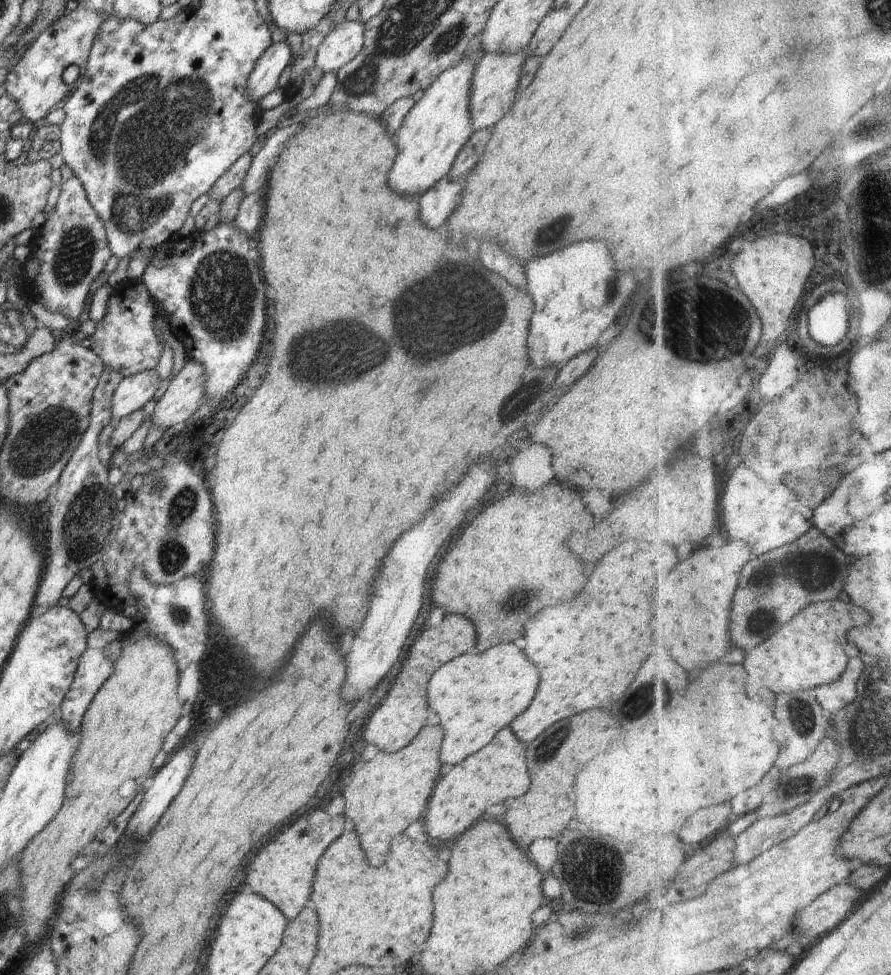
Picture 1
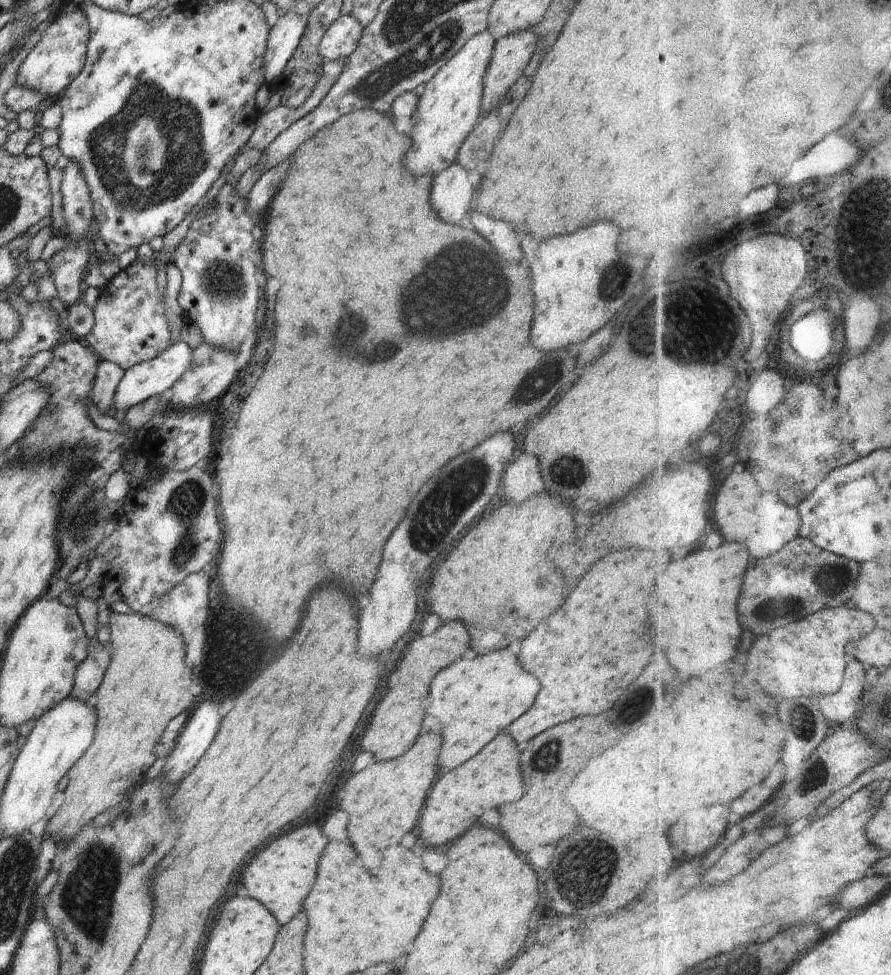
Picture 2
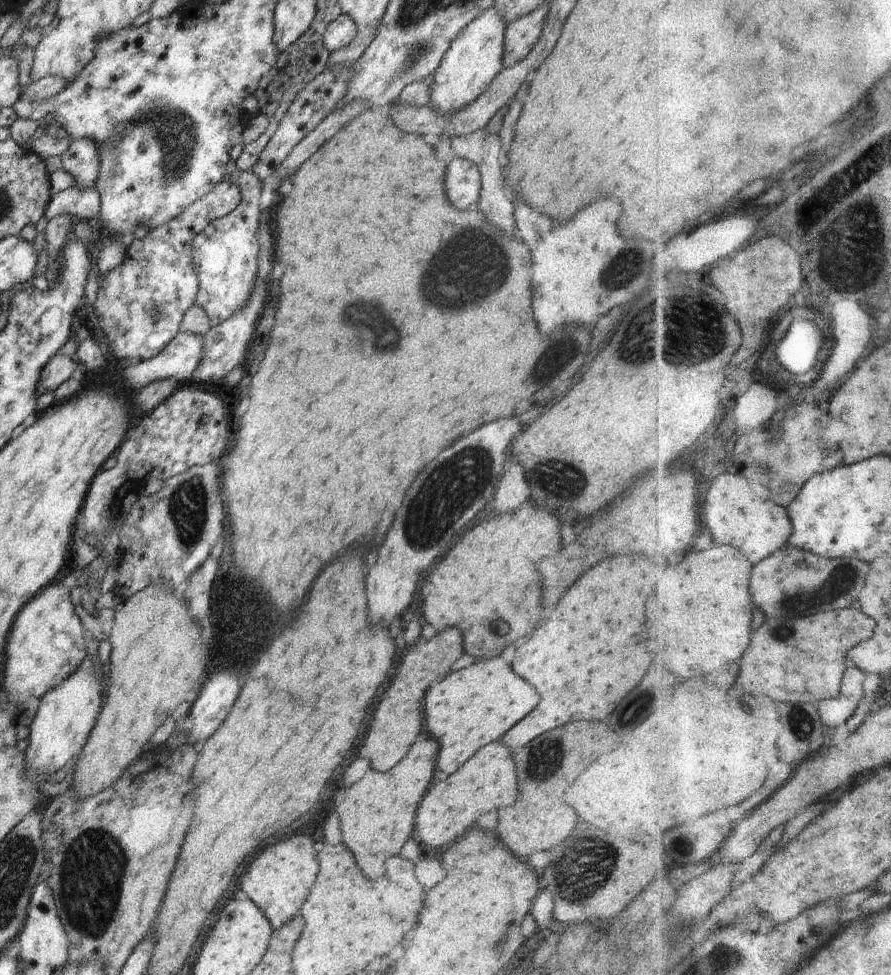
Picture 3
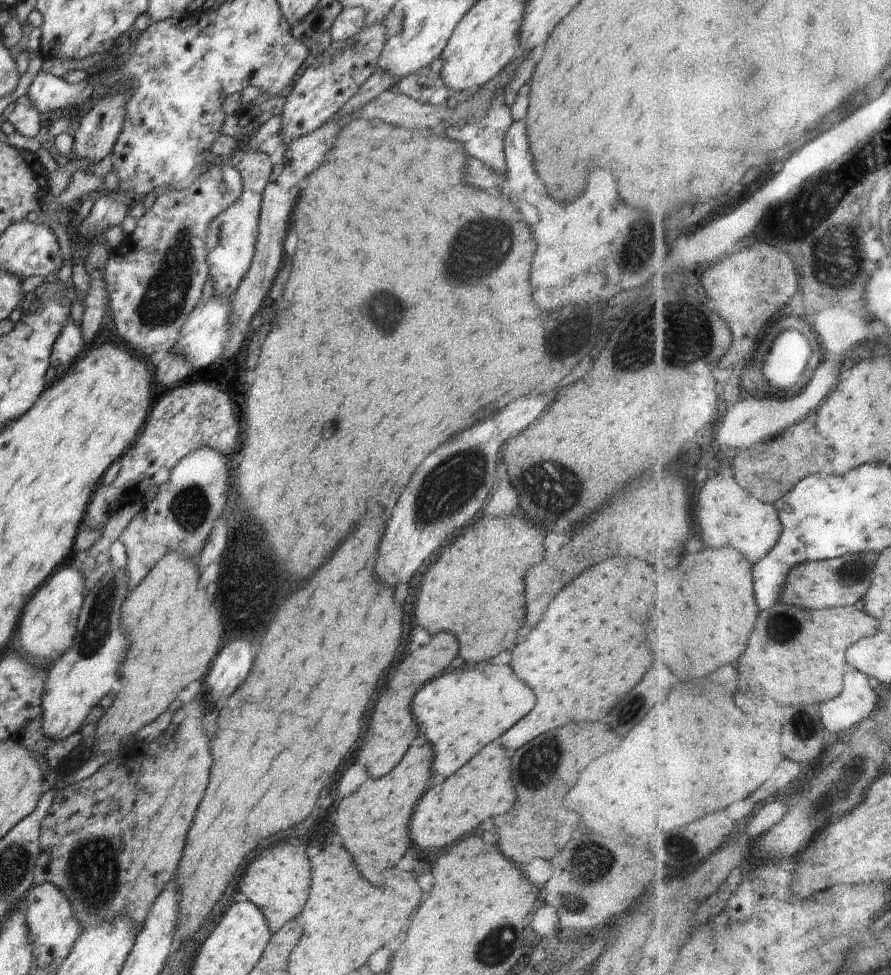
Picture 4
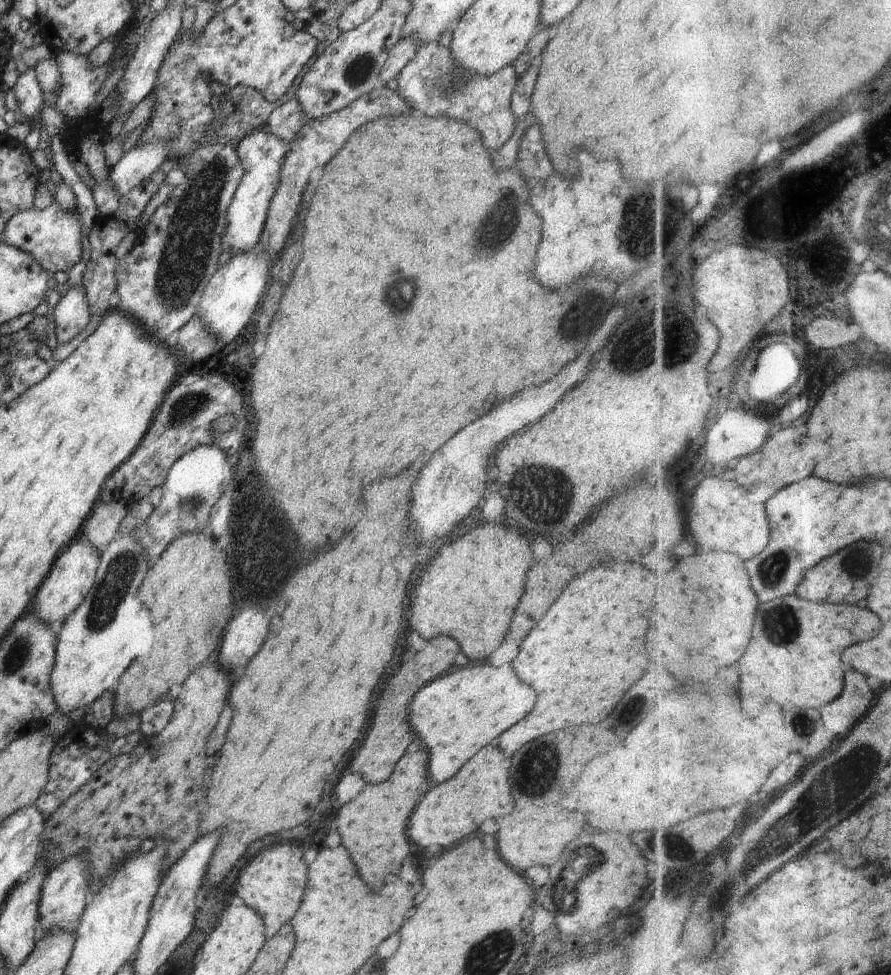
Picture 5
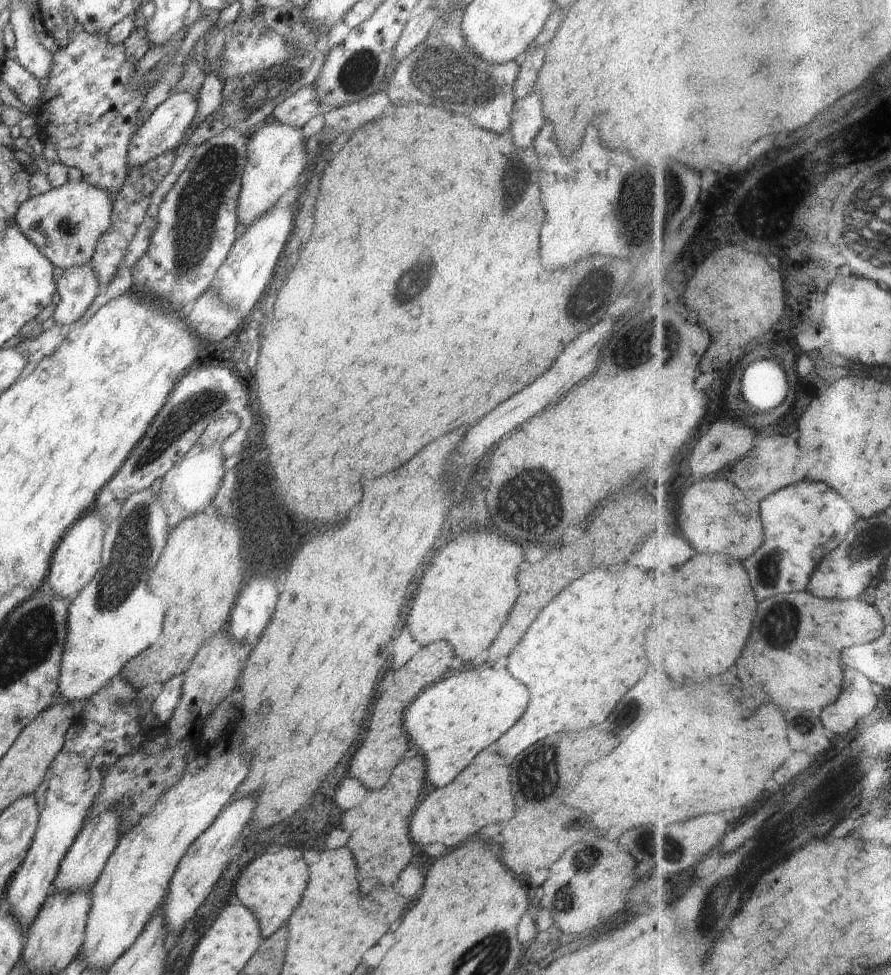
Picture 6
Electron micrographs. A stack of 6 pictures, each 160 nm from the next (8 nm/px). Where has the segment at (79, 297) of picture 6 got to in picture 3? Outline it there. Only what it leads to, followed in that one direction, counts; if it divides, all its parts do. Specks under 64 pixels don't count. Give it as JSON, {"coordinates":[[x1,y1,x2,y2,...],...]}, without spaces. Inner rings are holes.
{"coordinates":[[54,355,46,368,42,370,37,384,37,396,39,397,48,390,56,390,62,382,78,376,82,370,83,366,79,364,75,357]]}

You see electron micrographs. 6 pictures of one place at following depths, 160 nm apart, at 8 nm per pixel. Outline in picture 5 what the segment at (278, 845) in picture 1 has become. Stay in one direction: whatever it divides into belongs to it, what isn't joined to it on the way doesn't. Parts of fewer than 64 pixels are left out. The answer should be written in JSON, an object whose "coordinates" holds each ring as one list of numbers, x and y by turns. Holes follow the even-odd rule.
{"coordinates":[[294,844,274,846,274,848,270,848,270,850,259,853,237,878,234,896,240,896,245,904,262,918,265,924,265,937,267,940,272,938,272,936,282,928,283,924,290,922,290,920,294,918,296,910,298,910,300,904,302,904,304,887,308,880,308,867,303,860,304,851,304,848,294,846]]}

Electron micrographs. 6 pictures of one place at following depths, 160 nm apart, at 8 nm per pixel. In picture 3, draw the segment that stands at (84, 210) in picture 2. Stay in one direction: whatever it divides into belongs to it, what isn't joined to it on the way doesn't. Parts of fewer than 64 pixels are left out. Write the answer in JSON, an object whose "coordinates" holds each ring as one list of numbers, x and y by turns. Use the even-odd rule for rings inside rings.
{"coordinates":[[90,139,71,141,68,149,61,156,63,170,74,178,78,189,89,189,95,184,99,171,99,151]]}

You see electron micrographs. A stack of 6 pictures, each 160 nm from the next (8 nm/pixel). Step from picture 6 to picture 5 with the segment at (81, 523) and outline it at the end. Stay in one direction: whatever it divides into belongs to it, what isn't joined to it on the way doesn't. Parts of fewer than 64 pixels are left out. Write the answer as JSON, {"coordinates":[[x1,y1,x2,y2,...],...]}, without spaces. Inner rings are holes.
{"coordinates":[[79,534,77,540,70,541,70,546,58,556,52,570,48,572,48,578,42,582,38,594,36,594,36,606,34,614,47,625,58,628,84,602,86,594,90,592,94,584,95,574,100,562,100,552,90,543,83,540]]}

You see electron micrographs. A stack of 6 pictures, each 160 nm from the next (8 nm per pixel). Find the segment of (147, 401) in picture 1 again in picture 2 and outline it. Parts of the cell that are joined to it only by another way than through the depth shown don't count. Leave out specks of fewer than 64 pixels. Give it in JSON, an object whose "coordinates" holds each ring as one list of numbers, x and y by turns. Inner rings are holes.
{"coordinates":[[179,341,173,346,169,346,164,352,161,352,156,358,144,361,124,370,124,376,118,383,115,392,114,406,122,416,129,408,143,403,150,397,169,392,171,386,187,371,190,367,192,351,185,342]]}

